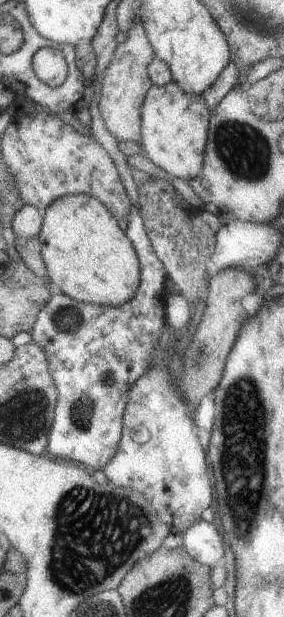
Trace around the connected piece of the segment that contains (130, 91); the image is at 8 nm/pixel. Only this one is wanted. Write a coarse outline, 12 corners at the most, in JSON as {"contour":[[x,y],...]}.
{"contour":[[134,19],[102,73],[98,111],[116,142],[140,143],[154,53]]}

